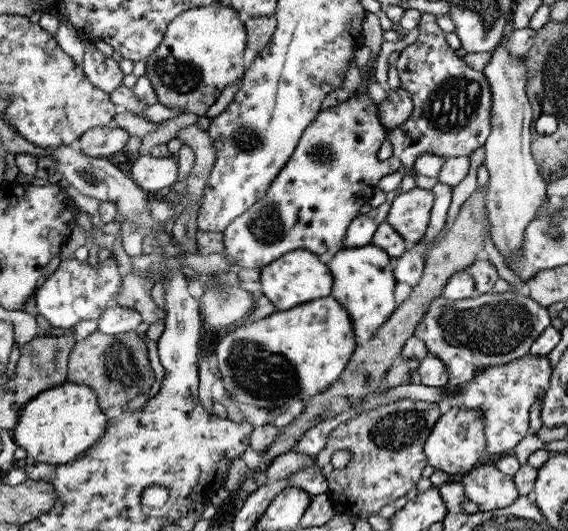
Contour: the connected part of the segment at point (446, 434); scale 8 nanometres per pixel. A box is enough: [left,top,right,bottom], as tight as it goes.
[425,408,487,475]

